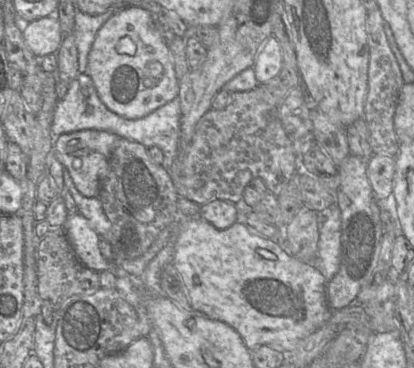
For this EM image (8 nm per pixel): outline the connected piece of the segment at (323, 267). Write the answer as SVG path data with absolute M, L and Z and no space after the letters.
M336 204L320 212L322 215L318 252L310 264L330 281L337 273L341 255L341 212Z

